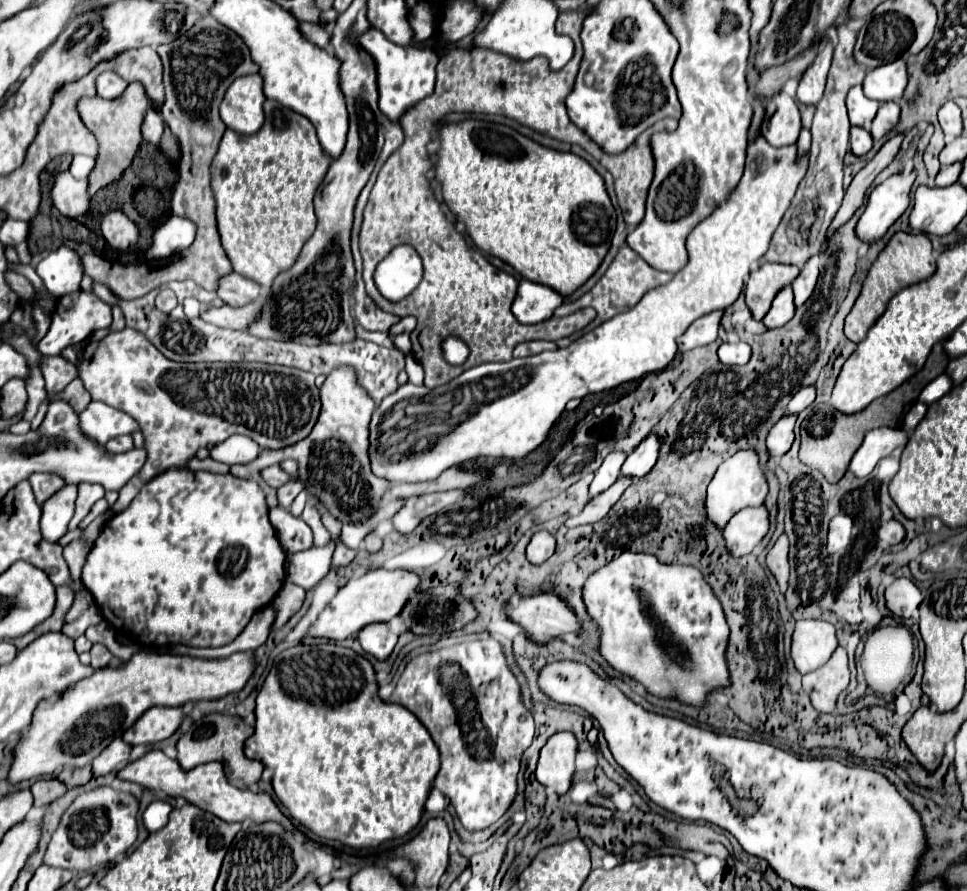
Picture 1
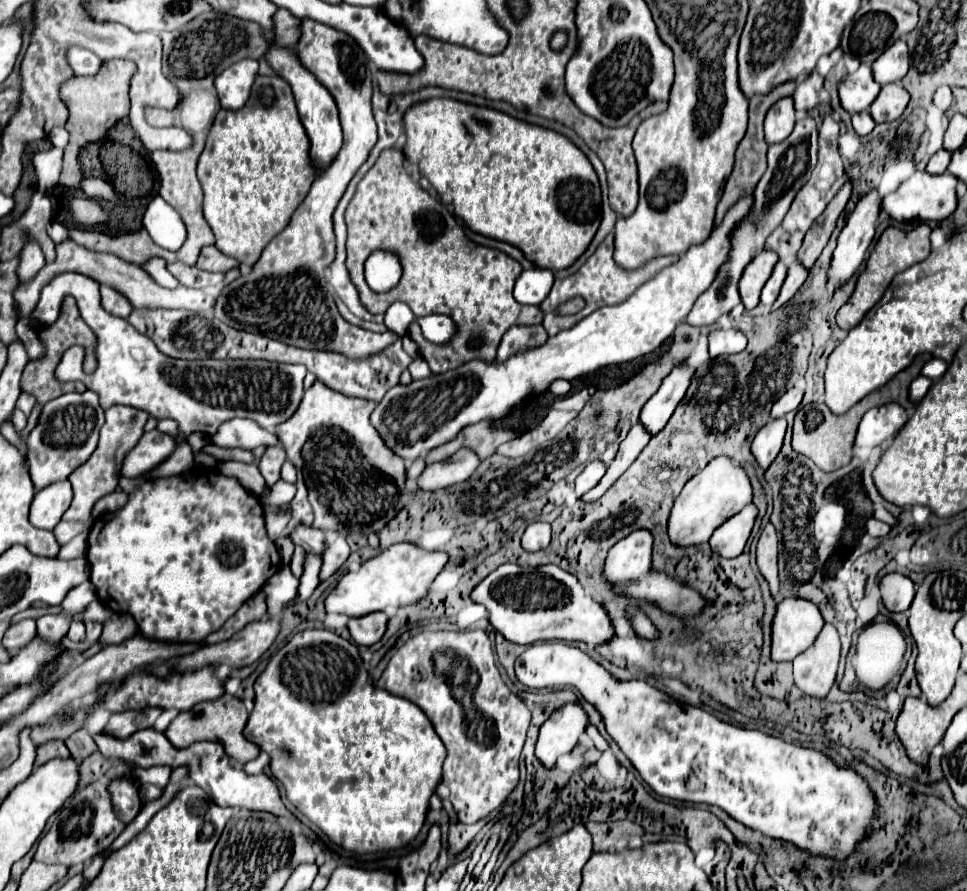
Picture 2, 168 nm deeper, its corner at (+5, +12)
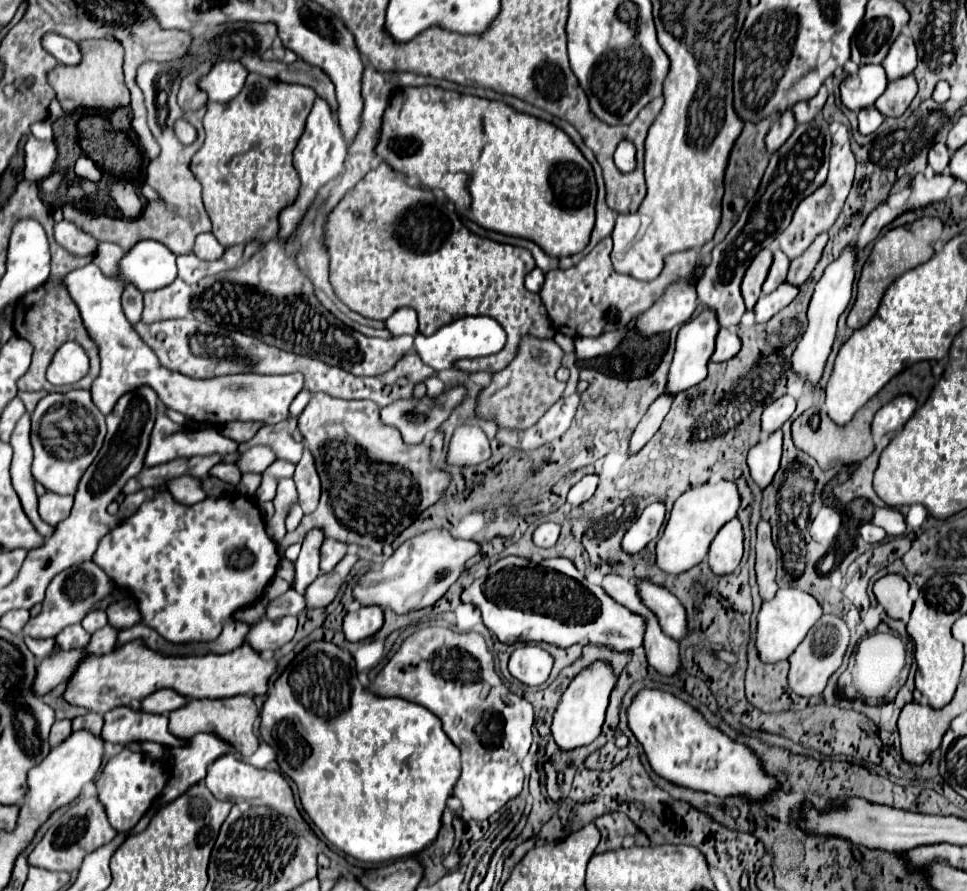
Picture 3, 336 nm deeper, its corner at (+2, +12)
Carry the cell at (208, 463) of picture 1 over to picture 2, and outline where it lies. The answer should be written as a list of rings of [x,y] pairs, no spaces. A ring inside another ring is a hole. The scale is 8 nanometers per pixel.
[[[226,460],[226,464],[216,464],[216,468],[218,468],[218,472],[222,472],[226,476],[238,478],[240,484],[244,488],[248,488],[248,492],[252,492],[252,494],[262,494],[262,490],[266,488],[264,478],[262,478],[258,466],[254,466],[254,464]]]

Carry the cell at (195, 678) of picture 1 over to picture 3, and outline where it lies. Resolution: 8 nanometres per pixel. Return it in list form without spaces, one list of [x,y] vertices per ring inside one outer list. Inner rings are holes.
[[[285,616],[281,620],[263,618],[257,624],[253,624],[245,642],[251,644],[251,648],[255,648],[257,652],[271,656],[277,648],[291,642],[295,632],[297,632],[297,616]]]

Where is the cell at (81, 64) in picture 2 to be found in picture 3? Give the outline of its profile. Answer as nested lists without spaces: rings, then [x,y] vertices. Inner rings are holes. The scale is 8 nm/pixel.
[[[45,34],[41,44],[61,64],[73,66],[73,64],[81,62],[81,52],[79,52],[77,44],[73,40],[69,40],[69,38],[63,38],[59,34]]]

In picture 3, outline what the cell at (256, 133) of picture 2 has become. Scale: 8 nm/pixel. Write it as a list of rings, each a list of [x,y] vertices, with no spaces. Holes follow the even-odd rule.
[[[249,74],[245,88],[229,104],[209,102],[203,116],[205,142],[191,158],[191,172],[203,186],[203,204],[213,224],[213,236],[227,248],[233,244],[247,244],[257,238],[263,244],[277,236],[279,212],[293,204],[299,190],[299,176],[293,168],[293,150],[305,130],[305,120],[313,108],[317,94],[309,86],[285,84],[265,78],[261,74]]]

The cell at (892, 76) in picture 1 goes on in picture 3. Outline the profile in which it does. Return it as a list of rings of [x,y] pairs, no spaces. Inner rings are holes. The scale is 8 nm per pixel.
[[[899,34],[899,38],[893,42],[887,58],[883,60],[883,68],[887,72],[889,80],[903,78],[911,74],[917,66],[917,48],[915,40],[907,34]]]

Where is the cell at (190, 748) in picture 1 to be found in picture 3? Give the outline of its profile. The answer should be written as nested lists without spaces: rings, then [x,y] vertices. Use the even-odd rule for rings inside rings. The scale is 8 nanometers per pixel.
[[[231,696],[223,700],[189,700],[183,708],[169,714],[169,732],[181,740],[195,736],[197,732],[213,732],[227,740],[241,756],[251,756],[259,746],[259,736],[255,730],[259,710],[251,696]]]

